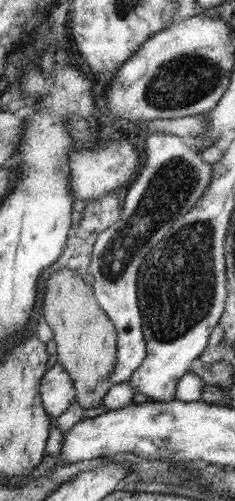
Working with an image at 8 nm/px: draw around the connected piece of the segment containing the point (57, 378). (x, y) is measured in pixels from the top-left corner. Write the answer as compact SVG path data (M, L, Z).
M58 363L46 370L41 378L41 401L51 417L59 417L76 402L73 381Z

